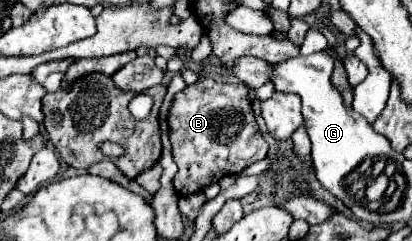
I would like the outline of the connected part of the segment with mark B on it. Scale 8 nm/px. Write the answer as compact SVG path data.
M201 76L195 84L175 94L167 124L173 160L179 166L173 186L183 196L201 192L223 176L239 174L267 156L267 142L255 122L249 88L245 84L219 84L209 76Z

